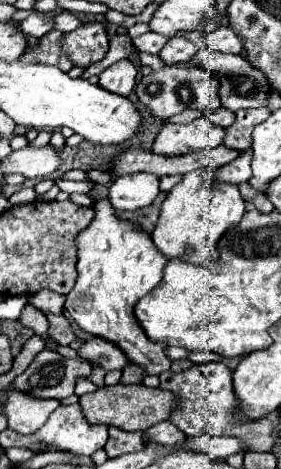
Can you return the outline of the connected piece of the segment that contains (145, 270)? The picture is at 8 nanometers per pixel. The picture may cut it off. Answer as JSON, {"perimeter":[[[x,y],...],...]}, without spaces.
{"perimeter":[[[98,199],[94,211],[96,217],[92,223],[76,237],[78,279],[66,297],[66,311],[80,329],[122,347],[132,363],[146,369],[146,375],[160,375],[170,369],[170,359],[166,355],[168,345],[148,339],[134,317],[134,305],[160,283],[162,269],[168,259],[156,251],[152,233],[144,231],[132,221],[120,219],[118,211],[112,207],[112,203],[108,203],[108,199]]]}

